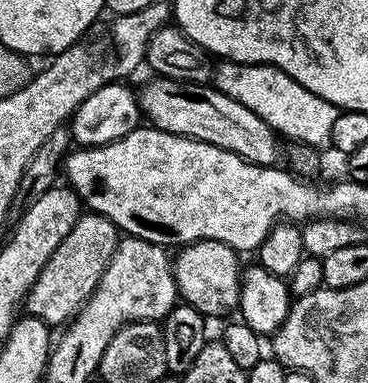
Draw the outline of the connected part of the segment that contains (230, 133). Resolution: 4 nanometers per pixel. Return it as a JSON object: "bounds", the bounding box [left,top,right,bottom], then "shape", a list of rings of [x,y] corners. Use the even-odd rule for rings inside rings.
{"bounds":[138,76,282,166],"shape":[[[159,76],[153,77],[151,80],[153,82],[146,83],[142,88],[139,87],[138,101],[143,117],[156,129],[165,130],[171,134],[181,134],[194,140],[202,140],[206,144],[214,144],[226,152],[234,152],[238,156],[242,156],[246,161],[252,162],[256,166],[276,166],[279,163],[279,158],[282,158],[282,150],[280,154],[281,139],[278,134],[272,130],[266,120],[256,115],[250,108],[244,107],[238,100],[224,95],[216,90],[212,84],[199,82],[185,84],[175,78]]]}

